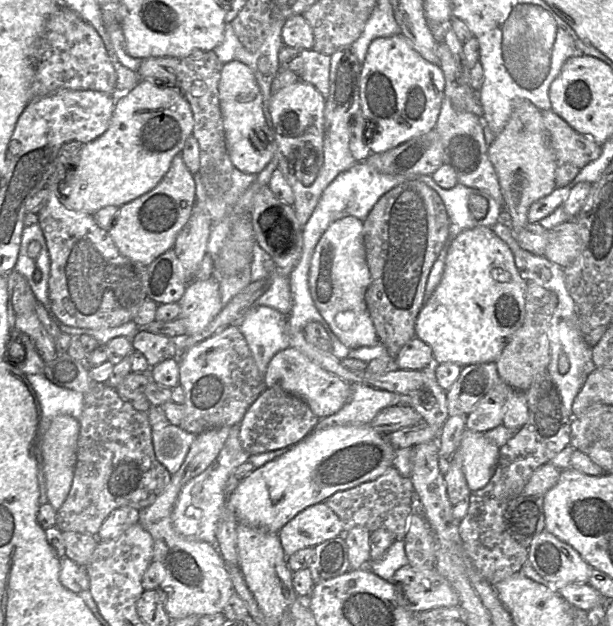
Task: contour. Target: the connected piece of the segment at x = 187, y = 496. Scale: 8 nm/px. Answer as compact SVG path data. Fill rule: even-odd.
M240 423L239 425L231 426L230 434L214 462L201 474L189 480L180 491L172 511L171 519L176 531L184 537L216 544L217 525L222 512L226 508L225 487L232 471L247 460L250 460L255 468L260 468L286 453L294 446L286 446L278 450L250 456L242 446L239 431Z

